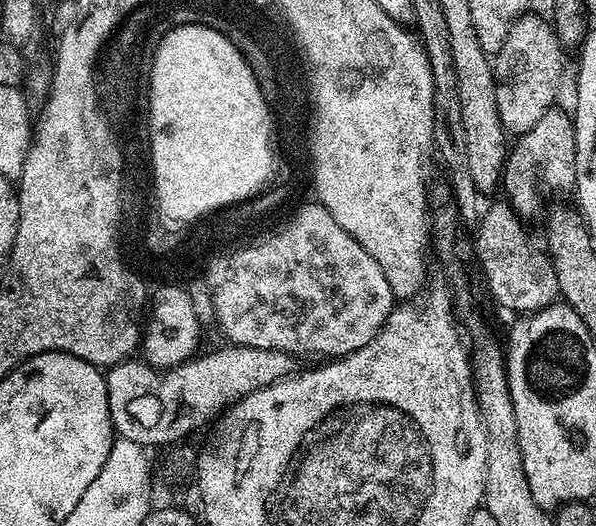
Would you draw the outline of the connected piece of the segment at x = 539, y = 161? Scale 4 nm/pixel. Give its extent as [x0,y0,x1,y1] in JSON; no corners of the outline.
[502,108,576,220]

